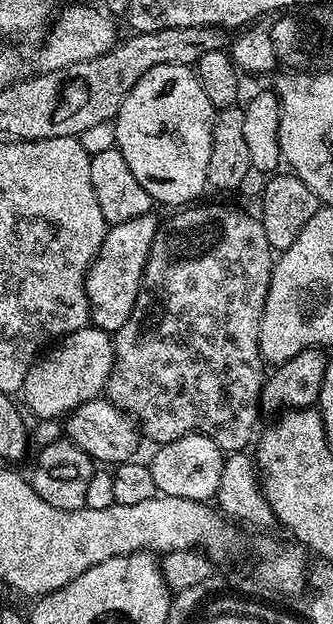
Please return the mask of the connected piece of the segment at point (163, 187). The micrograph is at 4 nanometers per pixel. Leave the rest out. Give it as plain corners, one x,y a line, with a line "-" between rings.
167,64
152,66
152,70
148,70
148,74
144,74
144,78
140,78
140,82
136,82
136,86
132,86
132,90
122,100
120,110
112,121
114,125
114,142
118,152
124,154
124,162
128,162
128,170
132,170
136,182
140,182
140,186
144,186
144,190
148,190
151,201
158,203
159,200
162,204
186,206
197,201
201,197
198,195
202,191
207,191
206,175
208,174
208,158
212,154
212,126
214,125
215,115
216,109
212,106
212,102
208,102
208,94
204,94
204,86
200,86
198,73
191,66
168,66

